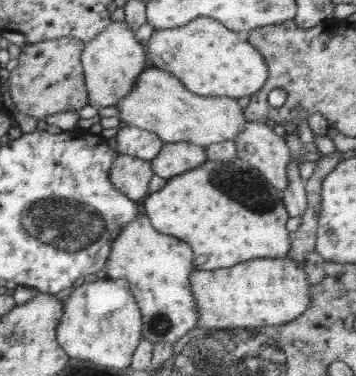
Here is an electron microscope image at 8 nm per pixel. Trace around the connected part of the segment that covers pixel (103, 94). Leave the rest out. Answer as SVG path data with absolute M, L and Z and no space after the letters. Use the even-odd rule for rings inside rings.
M111 21L96 40L84 46L82 67L89 96L88 104L97 110L117 106L132 90L132 86L136 86L136 80L148 66L147 49L136 40L135 33L125 21Z

